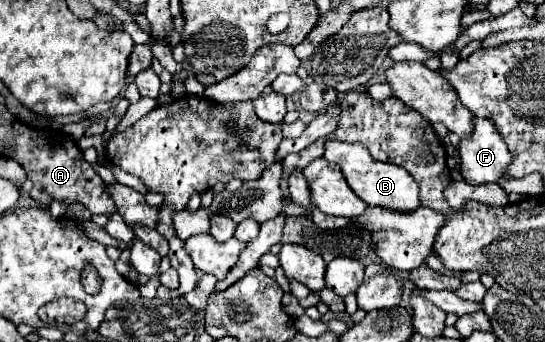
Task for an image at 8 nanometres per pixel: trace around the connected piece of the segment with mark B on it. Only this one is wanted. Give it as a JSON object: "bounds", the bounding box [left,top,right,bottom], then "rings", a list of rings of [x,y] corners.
{"bounds":[324,139,422,211],"rings":[[[328,139],[324,143],[324,159],[330,163],[340,165],[350,189],[368,205],[374,207],[386,207],[390,211],[416,211],[422,203],[418,197],[418,185],[414,183],[414,179],[408,175],[408,171],[404,171],[404,167],[396,167],[390,163],[380,163],[374,161],[368,155],[368,149],[364,149],[362,145],[348,145],[344,141],[334,141]]]}

